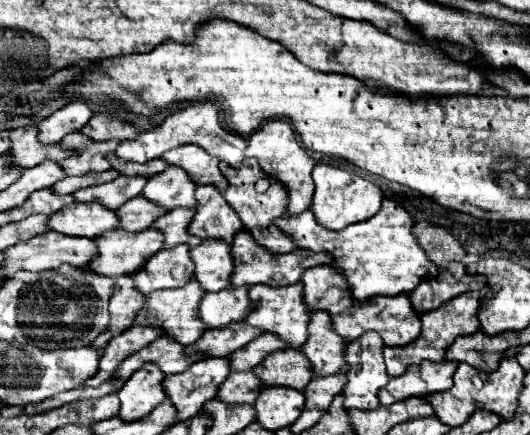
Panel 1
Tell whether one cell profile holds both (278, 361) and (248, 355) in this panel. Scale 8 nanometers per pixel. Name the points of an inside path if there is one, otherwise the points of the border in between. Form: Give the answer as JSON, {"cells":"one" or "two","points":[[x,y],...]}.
{"cells":"two","points":[[254,369],[255,366],[258,366],[264,359],[266,359],[266,357],[270,353],[278,352],[279,350],[286,350],[290,347]]}

